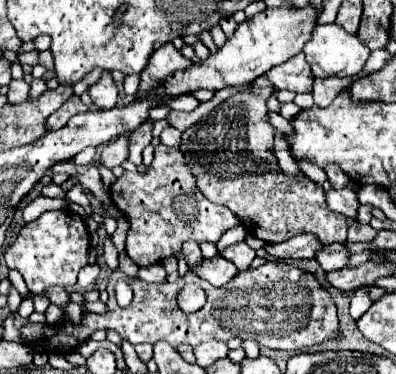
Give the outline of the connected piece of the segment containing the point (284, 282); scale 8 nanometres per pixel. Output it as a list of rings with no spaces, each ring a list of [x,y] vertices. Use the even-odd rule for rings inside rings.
[[[269,260],[259,268],[237,272],[237,276],[221,288],[209,286],[209,282],[197,278],[193,272],[187,272],[173,284],[169,282],[149,284],[139,278],[131,278],[121,270],[113,270],[109,276],[107,292],[109,292],[109,300],[105,304],[107,306],[105,314],[83,312],[79,324],[73,324],[71,320],[61,320],[57,324],[27,322],[21,328],[23,340],[35,344],[35,350],[69,354],[77,350],[79,344],[87,342],[95,330],[117,330],[119,336],[123,340],[129,340],[131,344],[141,344],[141,342],[155,344],[159,340],[165,340],[171,346],[179,346],[179,344],[199,346],[201,342],[207,340],[227,342],[231,338],[241,338],[241,340],[255,340],[275,350],[305,350],[335,340],[339,336],[337,308],[329,292],[323,290],[311,274],[279,260]],[[117,280],[129,282],[135,292],[133,302],[127,308],[121,308],[115,300],[113,288]],[[187,282],[197,282],[207,294],[205,306],[193,314],[181,312],[175,300],[177,292]]]

